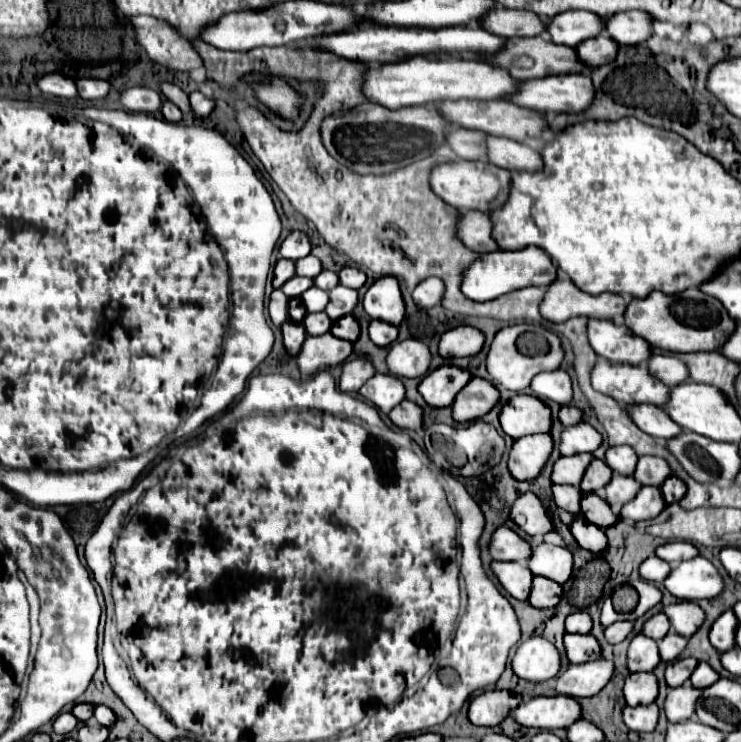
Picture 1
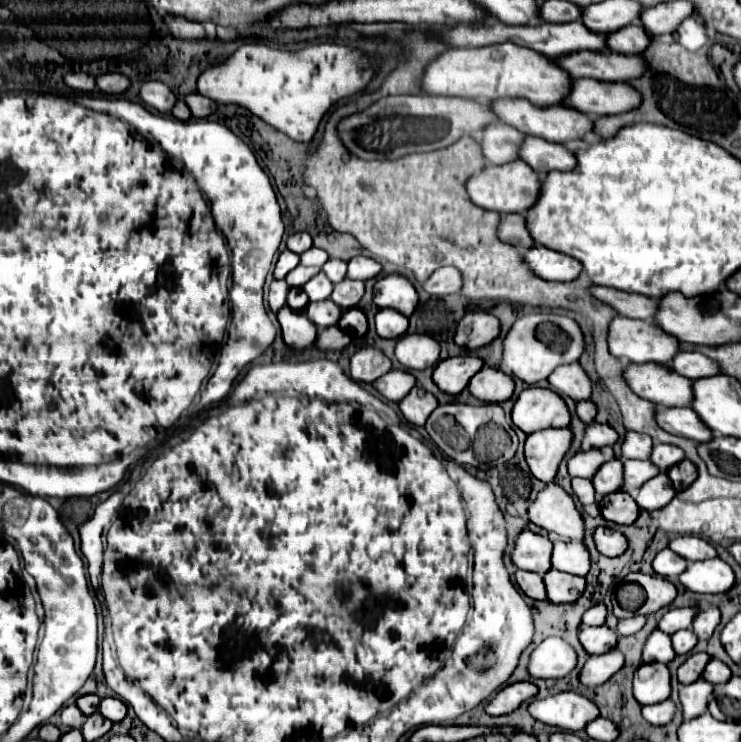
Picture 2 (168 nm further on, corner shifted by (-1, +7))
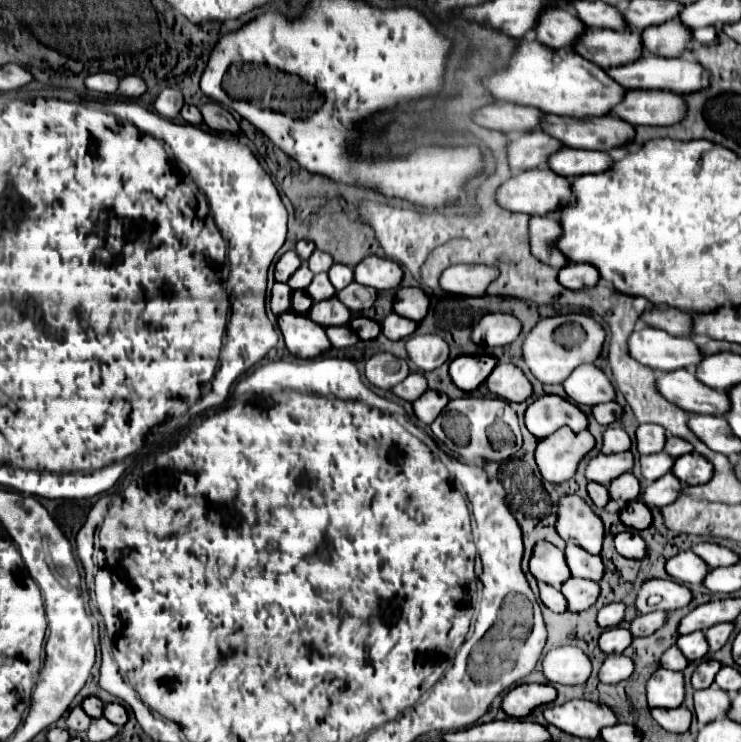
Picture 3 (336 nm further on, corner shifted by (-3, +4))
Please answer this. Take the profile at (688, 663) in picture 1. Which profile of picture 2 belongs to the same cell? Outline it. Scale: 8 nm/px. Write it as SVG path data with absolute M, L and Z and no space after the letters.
M694 653L686 659L686 663L680 665L678 669L678 681L688 685L688 683L694 683L696 679L700 679L706 663L710 661L710 655L708 653Z

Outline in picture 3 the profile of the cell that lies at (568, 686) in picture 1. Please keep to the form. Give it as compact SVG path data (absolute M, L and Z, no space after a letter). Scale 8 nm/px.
M610 654L598 670L598 680L604 684L616 684L620 680L626 680L632 672L634 672L634 662L628 656Z

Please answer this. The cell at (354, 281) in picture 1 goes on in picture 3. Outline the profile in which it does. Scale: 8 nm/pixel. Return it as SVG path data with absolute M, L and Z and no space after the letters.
M368 256L354 268L354 280L358 284L372 286L376 290L388 290L400 284L402 268L390 258Z

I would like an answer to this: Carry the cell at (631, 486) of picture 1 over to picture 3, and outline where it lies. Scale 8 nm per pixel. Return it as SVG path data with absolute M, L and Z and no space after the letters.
M658 452L658 454L652 454L652 456L642 456L642 458L640 458L642 476L644 476L644 480L648 480L648 482L658 480L658 478L664 476L666 472L670 472L672 466L674 466L674 462L670 460L670 456L668 456L666 452Z

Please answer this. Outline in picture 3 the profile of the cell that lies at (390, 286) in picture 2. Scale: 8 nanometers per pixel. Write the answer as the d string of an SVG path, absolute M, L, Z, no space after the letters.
M398 288L396 296L394 296L394 312L410 318L414 322L420 322L426 312L428 312L428 296L424 290L420 288Z

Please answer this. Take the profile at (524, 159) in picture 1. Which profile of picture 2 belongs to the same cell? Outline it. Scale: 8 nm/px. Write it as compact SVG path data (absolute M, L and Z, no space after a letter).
M526 137L520 147L520 157L540 175L550 171L572 171L576 165L572 151L560 143L550 143L540 137Z

